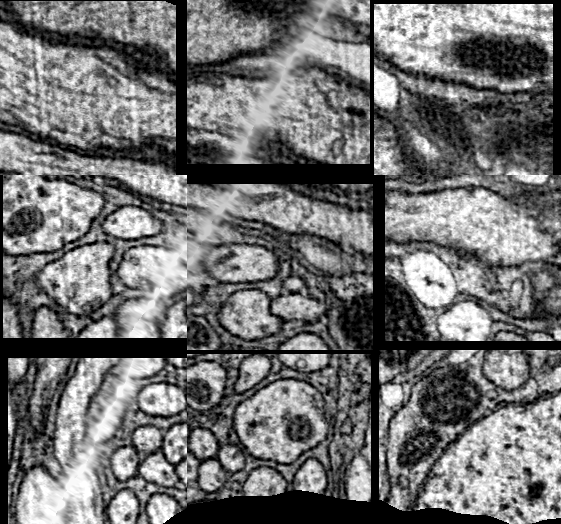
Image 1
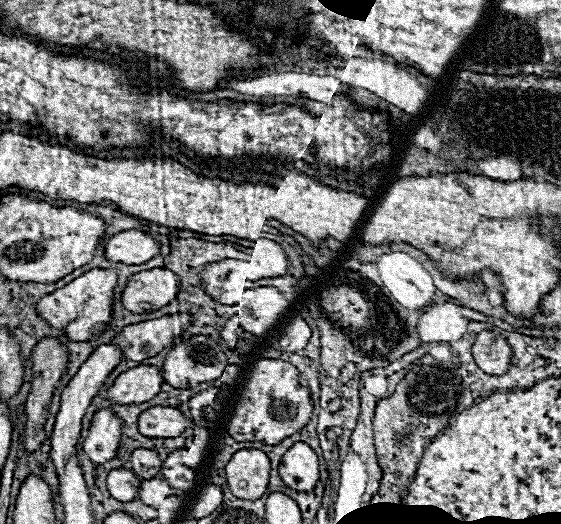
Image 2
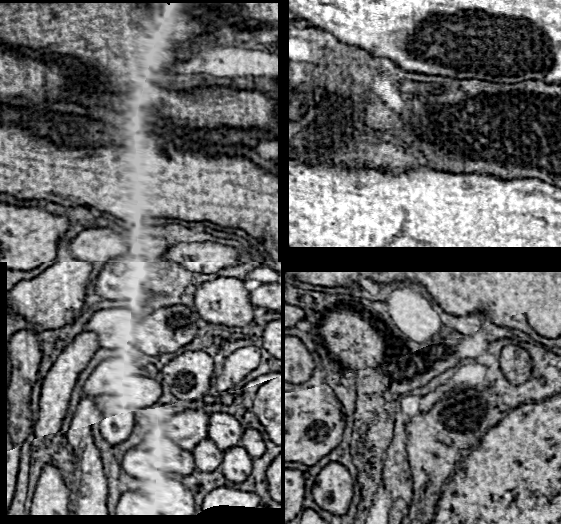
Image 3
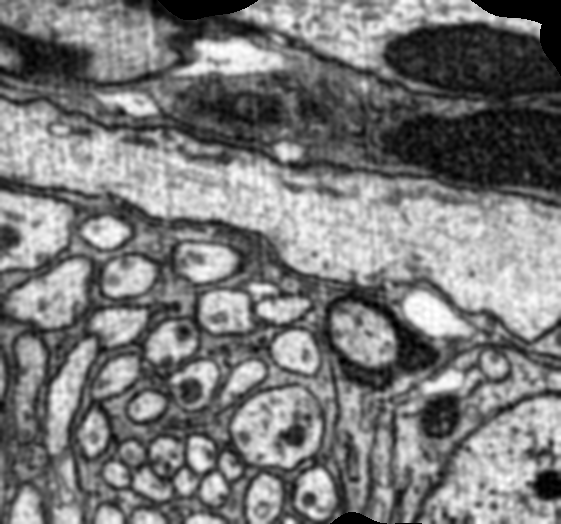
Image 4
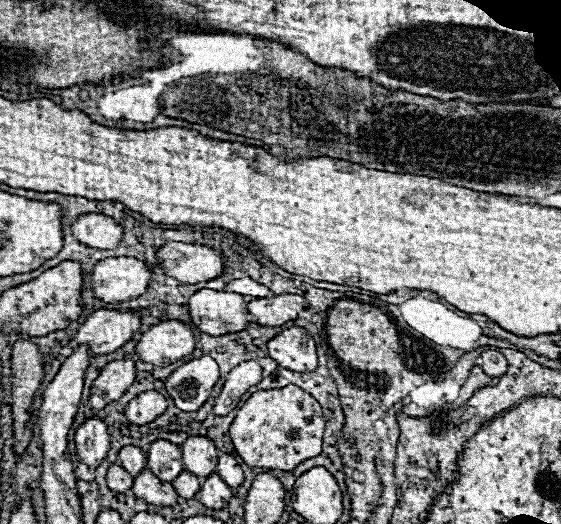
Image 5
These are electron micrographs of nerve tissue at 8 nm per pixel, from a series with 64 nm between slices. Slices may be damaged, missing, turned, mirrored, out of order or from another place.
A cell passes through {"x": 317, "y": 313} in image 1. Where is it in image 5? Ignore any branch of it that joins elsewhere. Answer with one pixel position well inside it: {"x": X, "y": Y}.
{"x": 275, "y": 311}

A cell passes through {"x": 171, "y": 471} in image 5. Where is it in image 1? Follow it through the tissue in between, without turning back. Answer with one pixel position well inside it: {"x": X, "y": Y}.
{"x": 181, "y": 442}

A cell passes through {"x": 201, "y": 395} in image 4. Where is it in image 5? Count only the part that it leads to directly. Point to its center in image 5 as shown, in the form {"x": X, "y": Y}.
{"x": 190, "y": 385}

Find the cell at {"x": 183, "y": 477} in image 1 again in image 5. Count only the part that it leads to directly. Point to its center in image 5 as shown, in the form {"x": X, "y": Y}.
{"x": 188, "y": 486}

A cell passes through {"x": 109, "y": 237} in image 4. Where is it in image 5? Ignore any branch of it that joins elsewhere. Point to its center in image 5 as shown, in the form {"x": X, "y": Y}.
{"x": 100, "y": 232}

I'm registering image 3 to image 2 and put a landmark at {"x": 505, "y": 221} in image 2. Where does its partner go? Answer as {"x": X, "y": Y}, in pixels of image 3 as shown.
{"x": 508, "y": 223}

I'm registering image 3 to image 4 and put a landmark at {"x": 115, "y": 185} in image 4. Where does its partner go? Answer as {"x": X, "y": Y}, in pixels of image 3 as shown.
{"x": 96, "y": 200}

